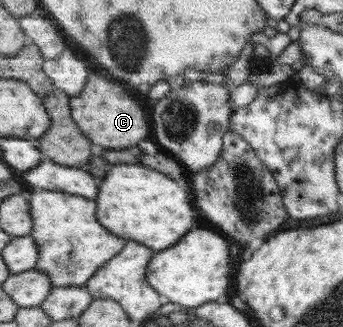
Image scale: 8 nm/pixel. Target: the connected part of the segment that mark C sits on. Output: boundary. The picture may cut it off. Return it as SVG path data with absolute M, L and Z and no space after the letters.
M88 75L80 94L71 97L70 110L72 120L82 134L94 145L105 149L121 149L134 146L150 134L148 122L142 106L126 94L116 82L108 82L104 76Z

